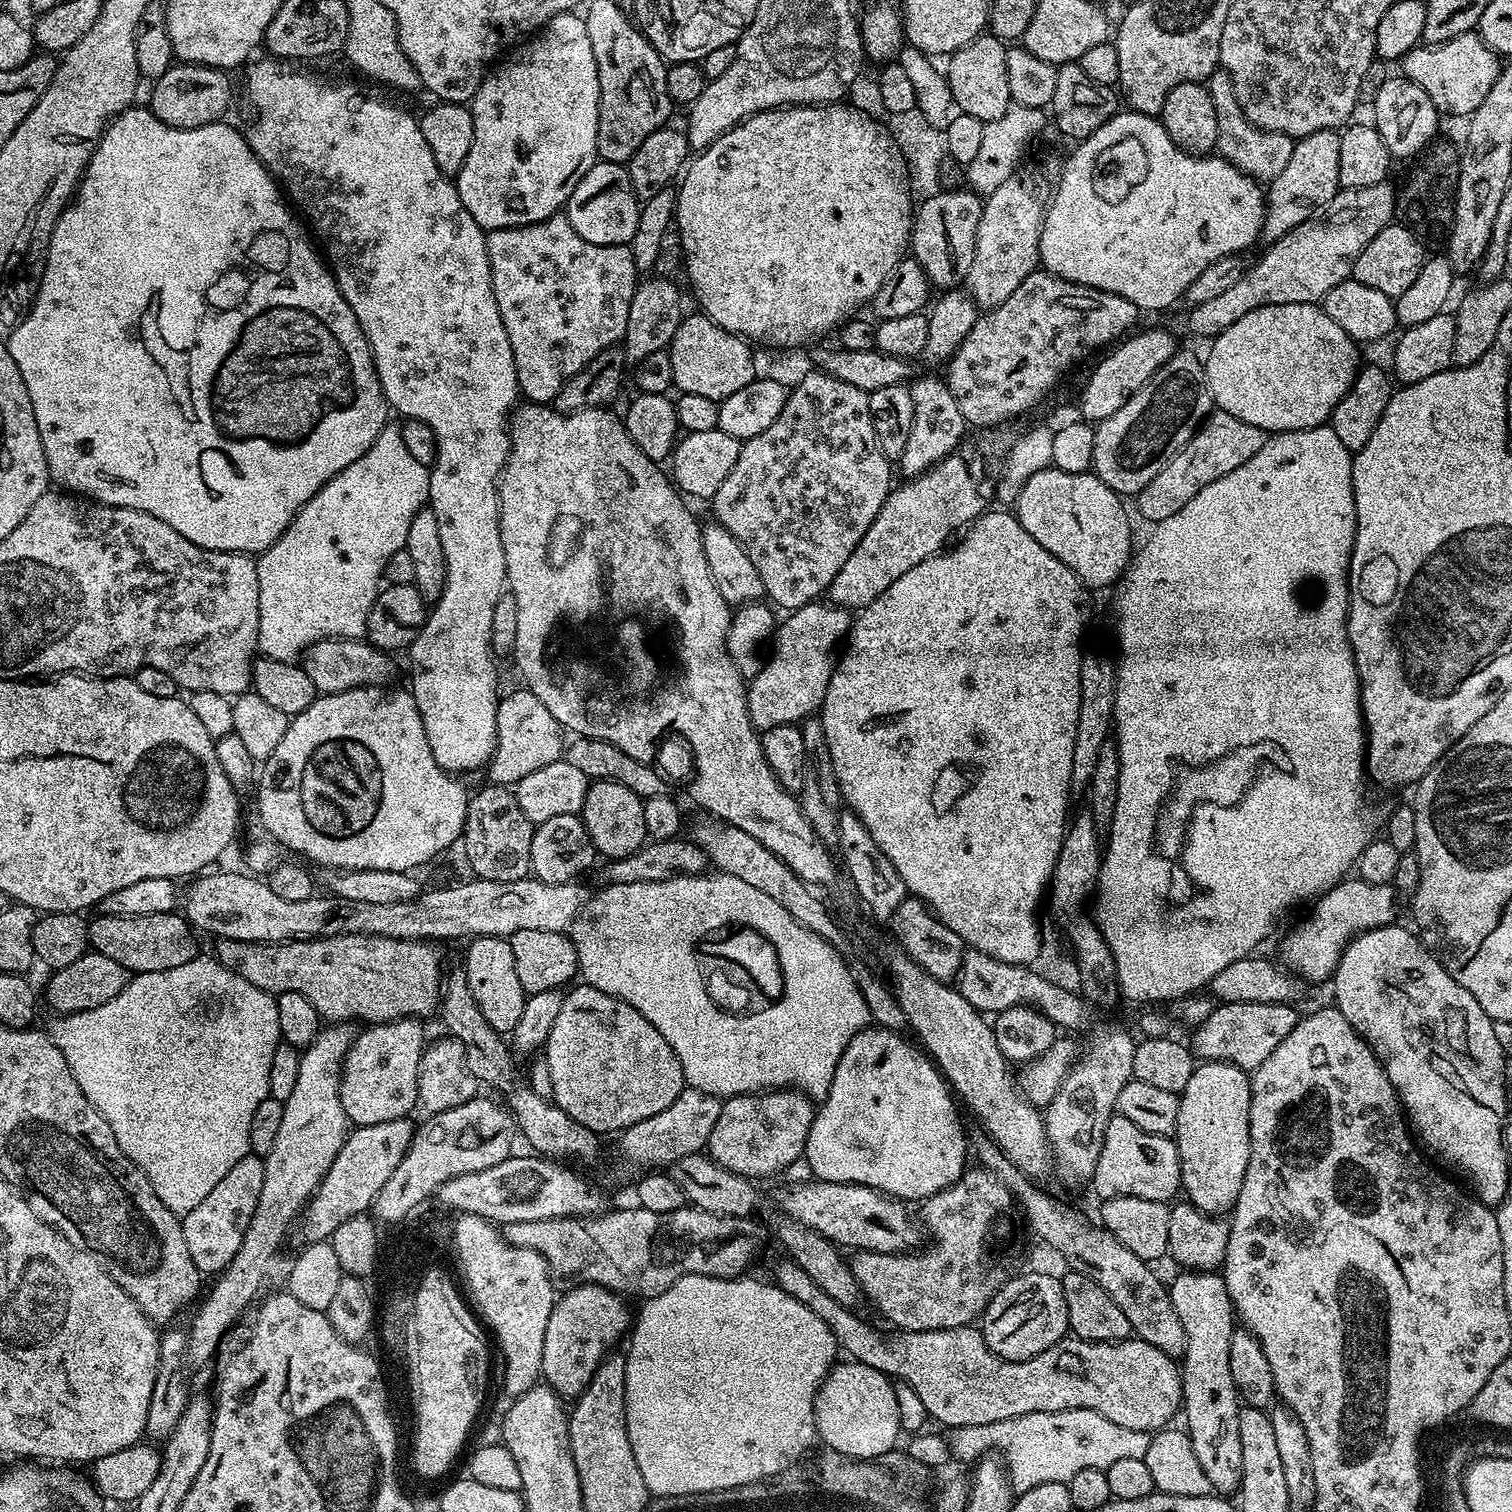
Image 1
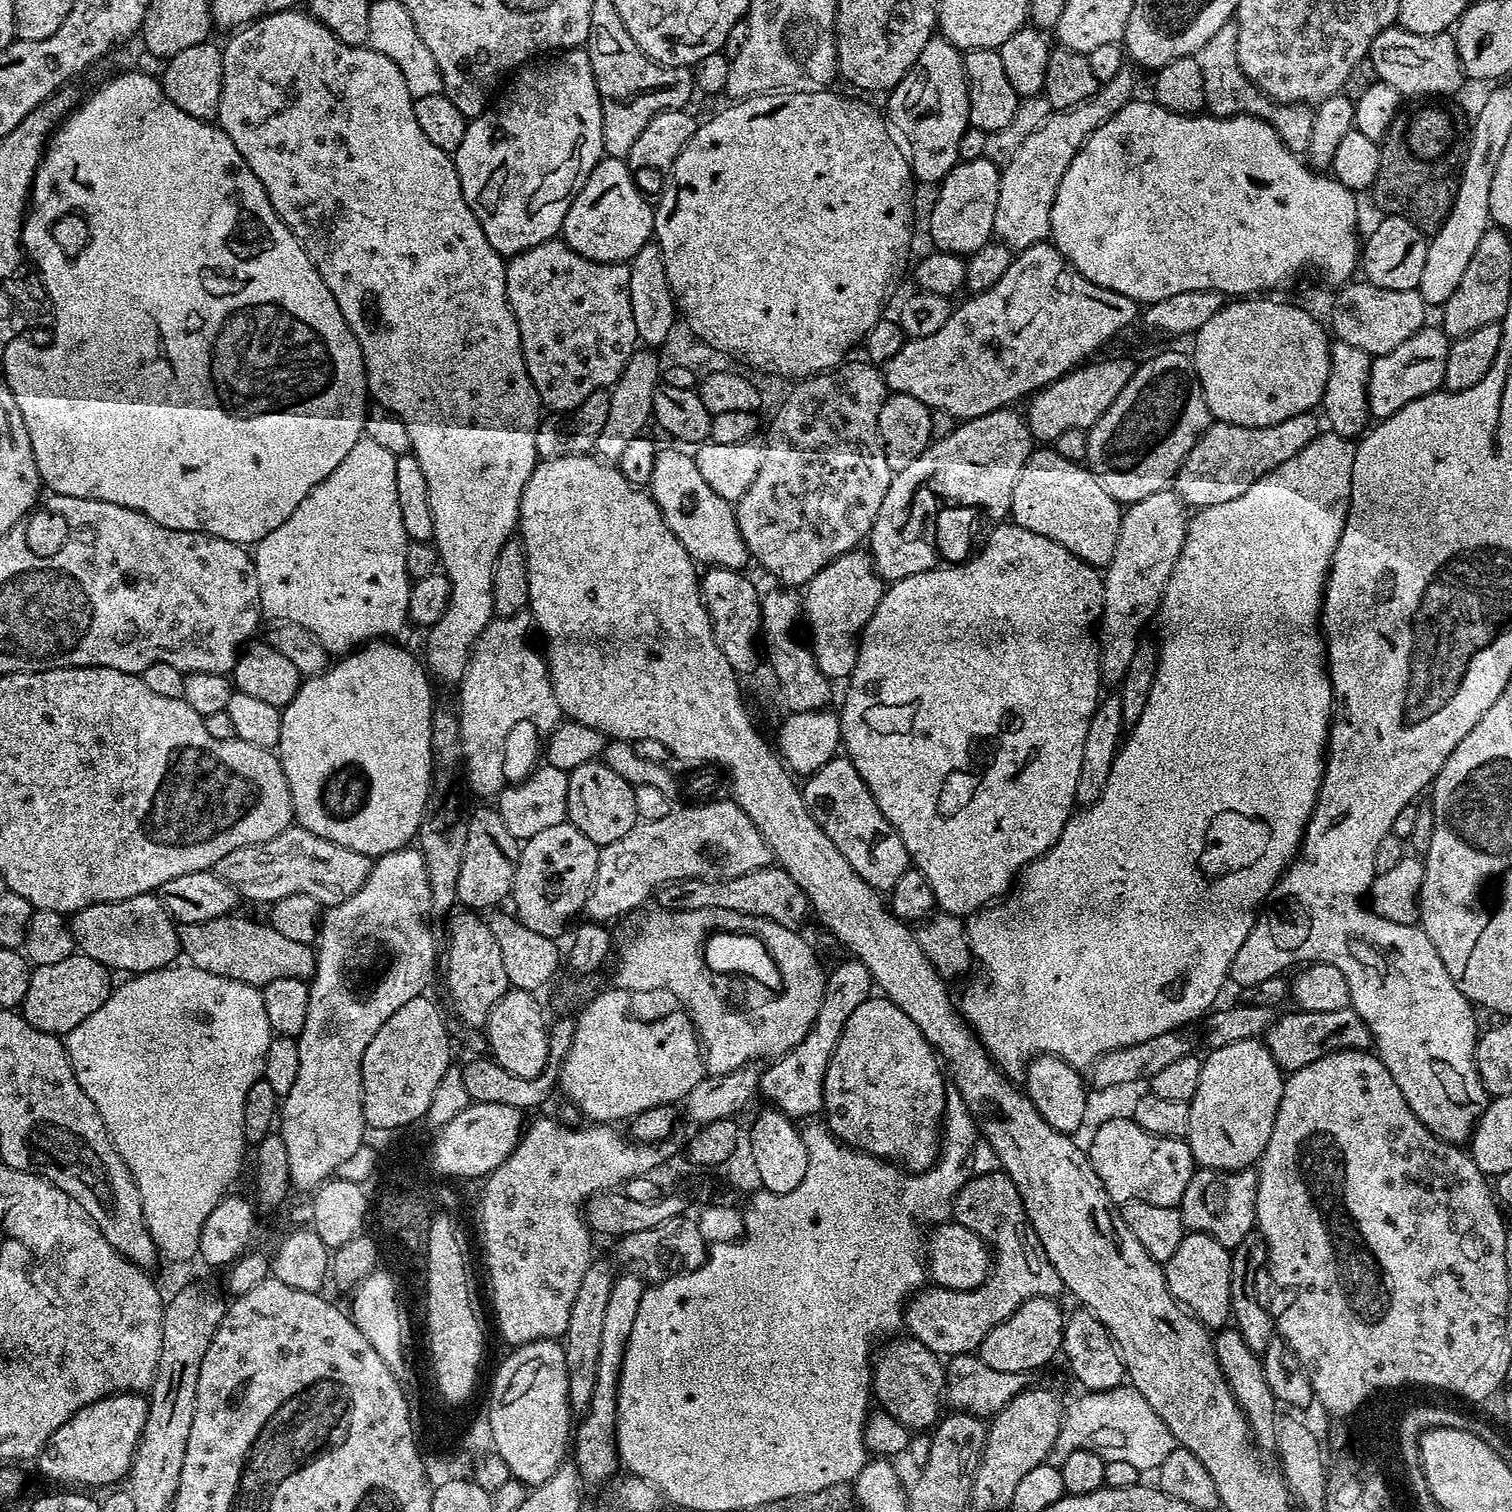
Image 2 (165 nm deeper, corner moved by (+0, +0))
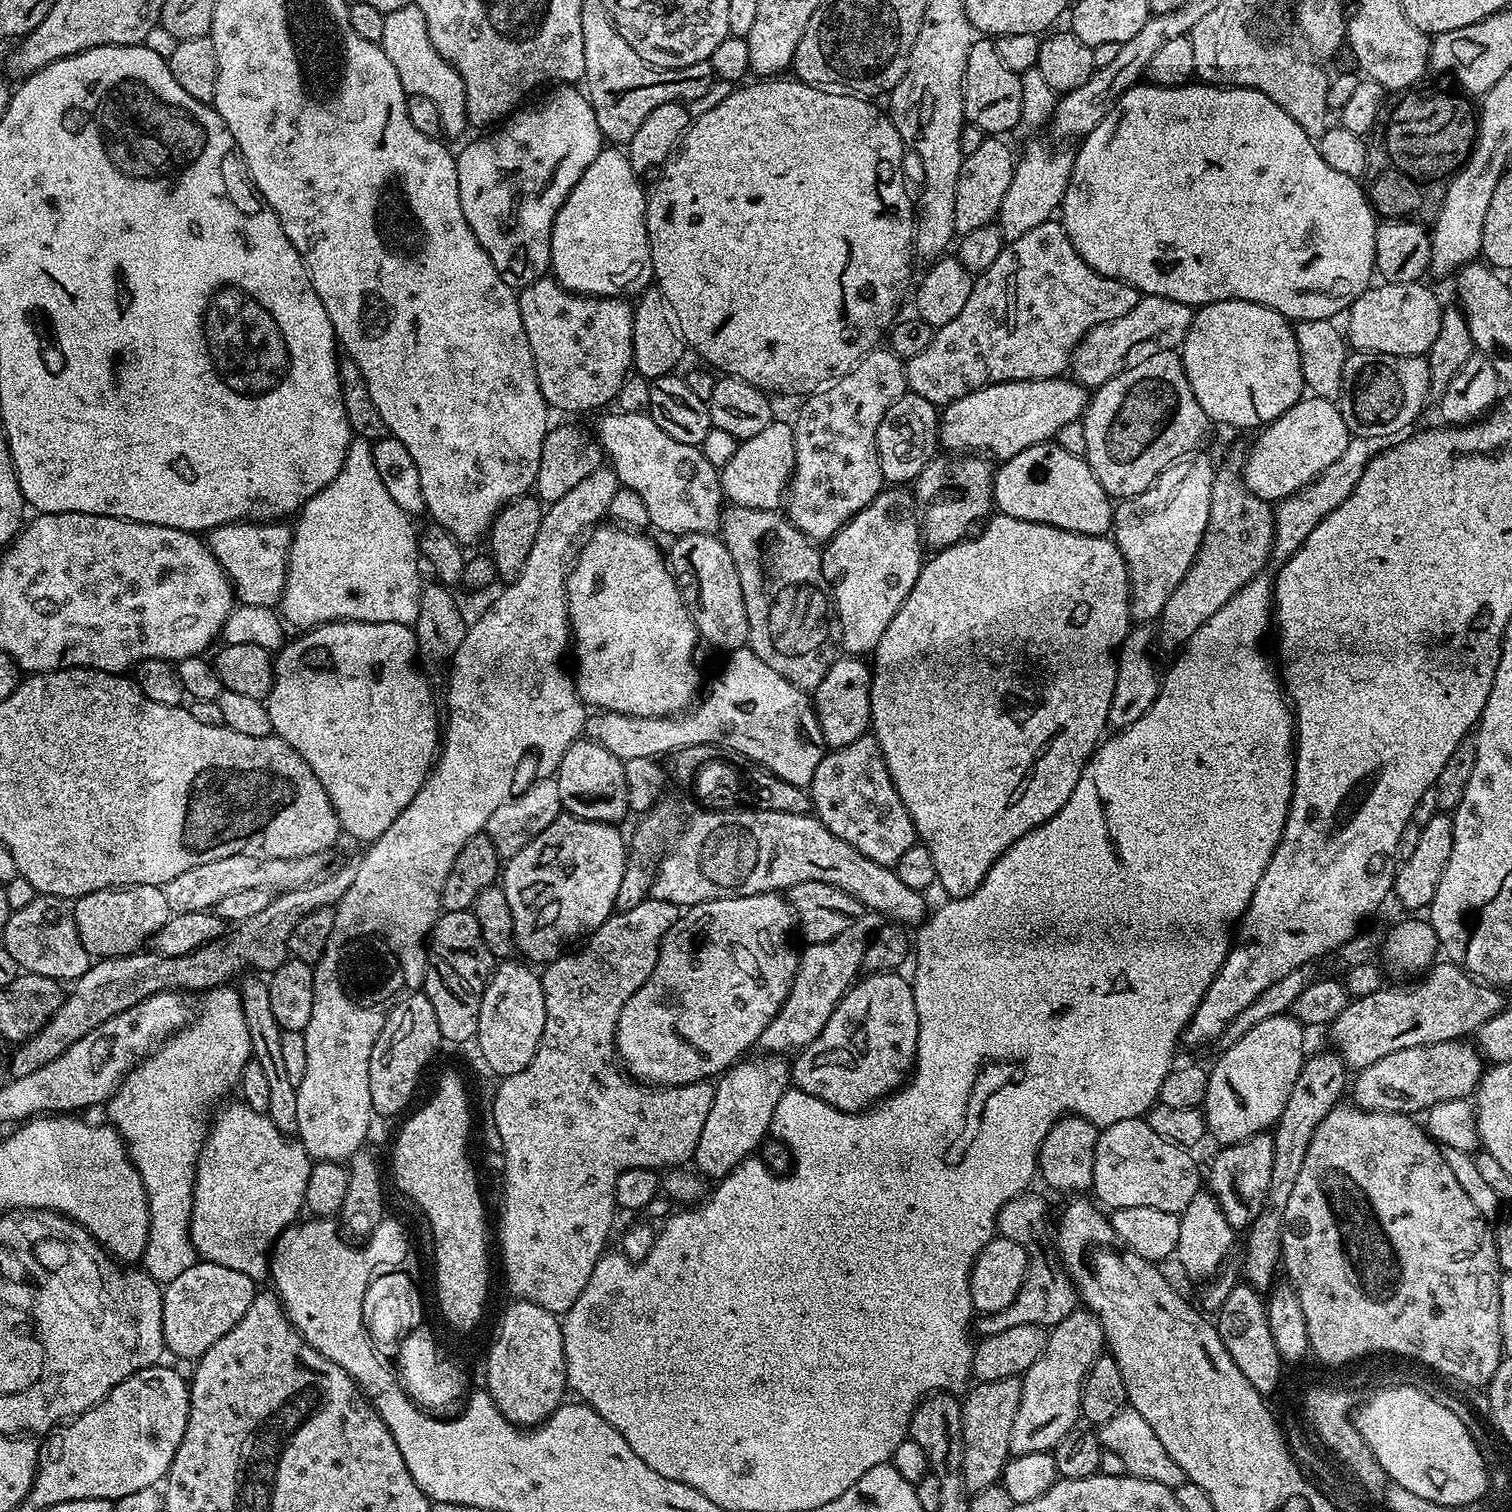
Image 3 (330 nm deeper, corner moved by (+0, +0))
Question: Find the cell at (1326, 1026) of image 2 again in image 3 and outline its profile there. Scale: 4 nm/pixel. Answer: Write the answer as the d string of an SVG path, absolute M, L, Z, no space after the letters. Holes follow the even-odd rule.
M1451 962L1433 963L1423 973L1424 980L1417 984L1408 984L1405 988L1379 988L1374 994L1366 994L1353 999L1334 1018L1330 1025L1332 1031L1331 1047L1335 1049L1341 1060L1349 1069L1359 1070L1378 1062L1378 1058L1386 1058L1386 1054L1394 1054L1394 1050L1406 1050L1410 1046L1422 1046L1434 1042L1459 1040L1467 1037L1467 1032L1475 1033L1488 1019L1500 1013L1506 1002L1499 996L1495 987L1489 986L1474 976L1468 975L1463 968Z

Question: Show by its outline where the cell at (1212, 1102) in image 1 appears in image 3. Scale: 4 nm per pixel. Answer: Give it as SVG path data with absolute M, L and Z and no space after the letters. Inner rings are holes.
M1291 1014L1266 1018L1266 1022L1254 1026L1250 1034L1242 1034L1238 1042L1219 1053L1221 1056L1217 1058L1216 1065L1211 1065L1208 1074L1206 1098L1202 1105L1207 1135L1213 1136L1217 1145L1227 1146L1249 1140L1260 1132L1268 1132L1275 1125L1282 1110L1286 1110L1290 1090L1294 1090L1294 1082L1298 1082L1298 1074L1306 1059L1304 1032L1306 1033L1305 1025Z

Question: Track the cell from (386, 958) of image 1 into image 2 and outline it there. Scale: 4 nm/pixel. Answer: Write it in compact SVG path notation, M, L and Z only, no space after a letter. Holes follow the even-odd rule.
M229 914L219 916L210 922L179 925L180 951L191 967L206 970L238 982L252 984L258 989L275 982L277 978L298 978L308 980L316 970L316 952L313 945L290 942L278 934L267 922L259 924L248 916Z

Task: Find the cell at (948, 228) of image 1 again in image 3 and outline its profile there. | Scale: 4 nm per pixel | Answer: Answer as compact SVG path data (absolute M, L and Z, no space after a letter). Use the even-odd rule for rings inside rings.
M985 138L982 146L964 158L962 170L958 170L958 190L954 190L954 226L957 233L978 230L993 223L1000 215L1002 198L1010 190L1010 178L1014 167L1014 152L1000 138Z

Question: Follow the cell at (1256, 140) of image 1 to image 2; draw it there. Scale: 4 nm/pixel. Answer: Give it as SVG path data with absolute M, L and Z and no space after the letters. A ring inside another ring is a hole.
M1229 22L1206 42L1199 52L1198 59L1202 66L1202 86L1206 86L1204 107L1214 116L1253 116L1270 126L1282 138L1282 142L1294 153L1307 153L1310 146L1310 133L1314 130L1313 109L1306 104L1279 104L1271 100L1238 66L1238 30L1235 23Z

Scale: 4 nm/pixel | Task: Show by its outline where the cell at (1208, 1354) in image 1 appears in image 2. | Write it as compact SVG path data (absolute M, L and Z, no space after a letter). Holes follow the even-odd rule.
M1188 1232L1182 1238L1178 1250L1163 1261L1164 1277L1172 1297L1184 1305L1197 1320L1202 1321L1209 1330L1219 1330L1229 1323L1232 1307L1230 1306L1230 1270L1232 1254L1222 1242L1214 1242L1201 1232Z

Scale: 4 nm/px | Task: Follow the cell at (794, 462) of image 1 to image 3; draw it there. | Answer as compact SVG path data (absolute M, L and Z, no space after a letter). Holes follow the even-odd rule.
M873 350L865 354L852 369L834 384L821 388L807 397L801 414L793 427L796 439L796 470L788 481L786 515L789 522L801 534L813 542L831 540L854 514L858 514L885 487L886 481L880 469L876 453L876 431L890 406L906 394L906 364L890 350Z

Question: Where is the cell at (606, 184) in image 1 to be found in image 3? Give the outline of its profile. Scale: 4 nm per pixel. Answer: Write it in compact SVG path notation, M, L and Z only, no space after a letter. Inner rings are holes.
M608 146L599 152L594 158L594 162L590 162L590 166L586 170L586 174L582 174L582 178L578 178L578 182L574 186L574 190L570 190L570 194L566 198L566 202L558 210L556 221L552 227L552 263L550 265L551 275L556 279L567 292L578 292L581 296L614 296L623 297L624 287L632 284L636 280L637 289L643 290L653 283L652 275L652 251L648 245L648 224L644 220L646 211L646 188L640 185L641 177L633 170L632 164L627 155L619 147Z

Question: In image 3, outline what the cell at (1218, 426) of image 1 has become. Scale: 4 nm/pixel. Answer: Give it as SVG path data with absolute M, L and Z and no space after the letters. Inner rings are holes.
M1311 394L1305 395L1294 406L1290 406L1286 414L1278 417L1273 424L1267 425L1257 436L1260 437L1253 442L1252 449L1247 449L1242 465L1242 475L1244 485L1255 496L1269 502L1285 500L1286 497L1294 495L1295 492L1301 492L1305 486L1317 480L1327 468L1334 466L1334 462L1338 462L1338 458L1342 458L1342 454L1346 454L1350 439L1348 427L1339 407L1331 400Z

